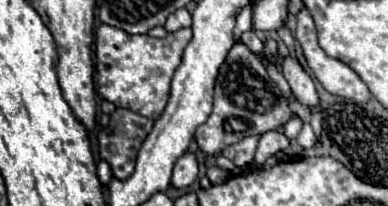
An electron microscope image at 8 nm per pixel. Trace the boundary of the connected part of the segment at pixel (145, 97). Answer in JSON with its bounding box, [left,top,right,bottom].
[96,24,190,120]

